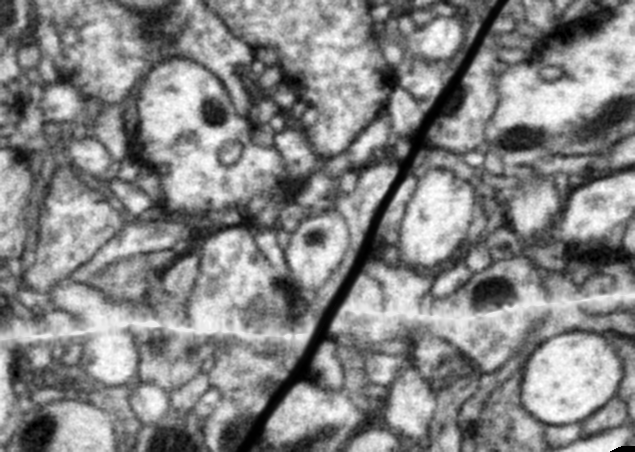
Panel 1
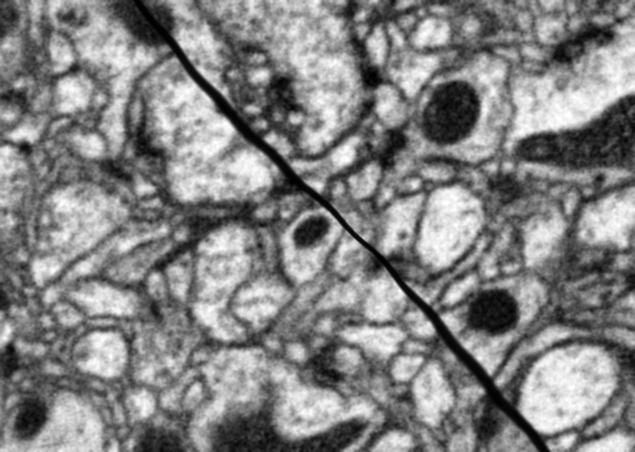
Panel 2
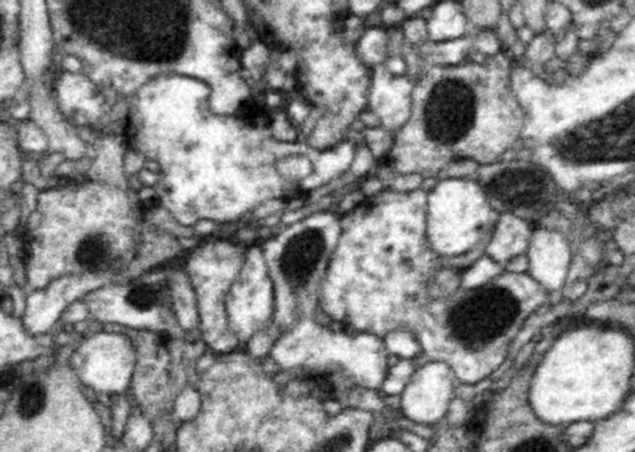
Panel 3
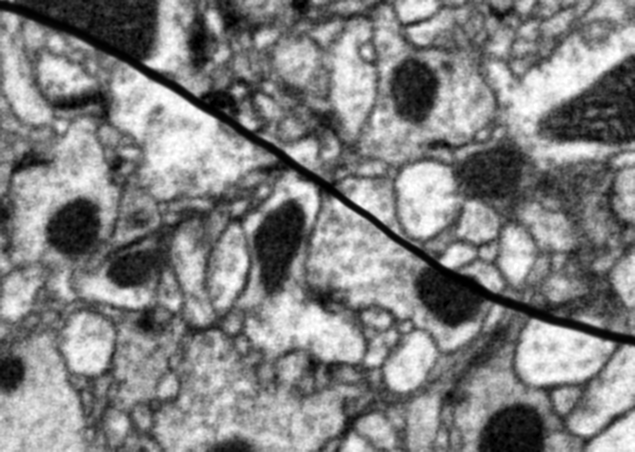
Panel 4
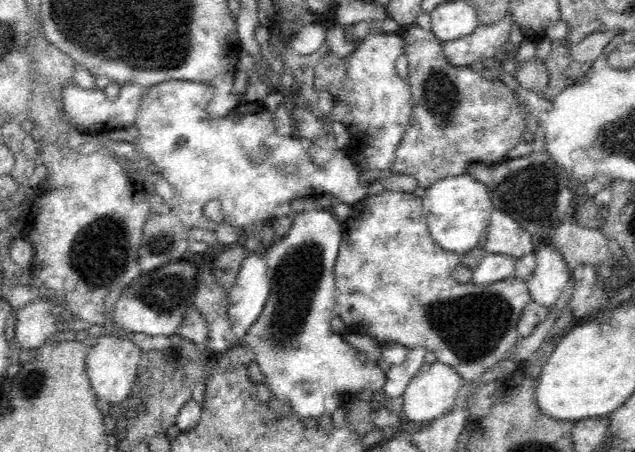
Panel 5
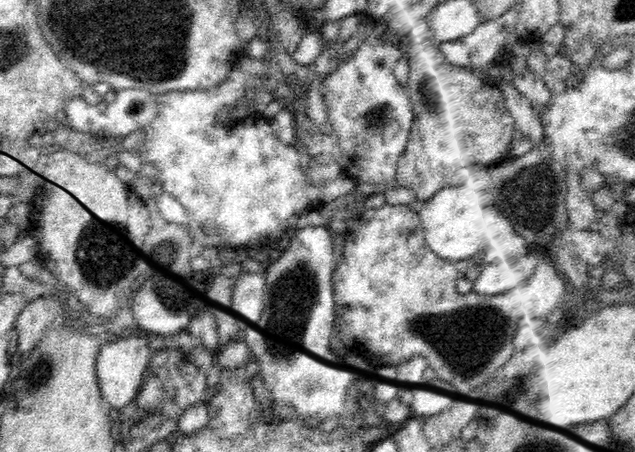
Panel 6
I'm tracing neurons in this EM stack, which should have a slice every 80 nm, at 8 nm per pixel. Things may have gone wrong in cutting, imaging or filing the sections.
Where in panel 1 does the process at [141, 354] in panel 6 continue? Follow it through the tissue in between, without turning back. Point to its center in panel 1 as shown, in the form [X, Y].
[111, 359]

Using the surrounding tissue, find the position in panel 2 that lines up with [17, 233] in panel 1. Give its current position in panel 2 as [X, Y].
[20, 225]

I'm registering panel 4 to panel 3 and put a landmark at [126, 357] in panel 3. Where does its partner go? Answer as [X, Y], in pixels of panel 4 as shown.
[105, 335]

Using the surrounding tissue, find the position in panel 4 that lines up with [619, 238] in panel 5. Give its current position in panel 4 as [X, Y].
[587, 222]

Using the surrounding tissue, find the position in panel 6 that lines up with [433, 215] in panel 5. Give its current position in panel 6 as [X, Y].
[432, 226]

